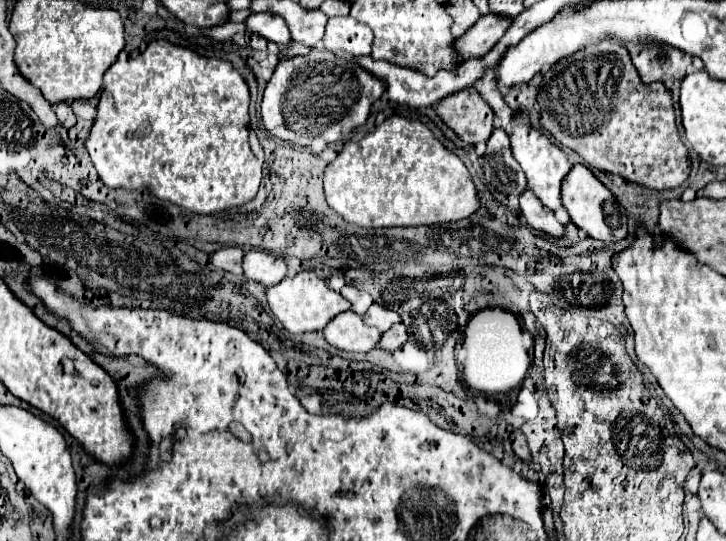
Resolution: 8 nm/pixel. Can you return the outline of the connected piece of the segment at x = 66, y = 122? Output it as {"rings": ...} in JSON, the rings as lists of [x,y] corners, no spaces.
{"rings":[[[59,103],[57,109],[55,109],[55,113],[57,113],[57,119],[59,119],[59,123],[63,127],[71,129],[75,125],[75,113],[73,113],[73,109],[67,103]]]}

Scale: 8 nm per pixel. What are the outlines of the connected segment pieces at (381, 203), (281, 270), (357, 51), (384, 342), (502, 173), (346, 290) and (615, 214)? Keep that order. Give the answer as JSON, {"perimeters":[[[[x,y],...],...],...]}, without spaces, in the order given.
{"perimeters":[[[[401,115],[385,119],[361,141],[347,141],[343,145],[337,159],[325,169],[325,195],[331,209],[335,209],[347,223],[359,227],[439,225],[465,219],[481,207],[477,199],[477,187],[471,181],[463,161],[455,153],[447,151],[421,121]]],[[[251,249],[245,253],[243,271],[247,279],[263,283],[265,287],[279,283],[287,275],[283,259],[261,249]]],[[[331,17],[323,35],[325,49],[351,57],[351,55],[369,55],[373,33],[367,25],[351,17]]],[[[397,323],[395,327],[391,327],[389,331],[385,331],[379,339],[379,347],[385,351],[395,351],[399,347],[403,347],[403,343],[407,341],[407,331],[403,323]]],[[[495,127],[487,141],[487,151],[481,157],[485,181],[503,195],[519,195],[525,187],[525,175],[509,149],[509,135]]],[[[345,285],[345,287],[341,289],[341,295],[343,295],[347,301],[351,301],[351,311],[355,311],[357,315],[363,315],[363,313],[367,311],[367,307],[373,303],[373,299],[371,299],[369,293],[359,291],[359,289],[351,287],[351,285]]],[[[575,165],[567,179],[563,179],[561,187],[561,201],[563,207],[567,209],[571,221],[583,229],[587,235],[593,239],[601,241],[621,241],[627,235],[627,213],[625,209],[617,203],[613,193],[585,167],[585,165]]]]}

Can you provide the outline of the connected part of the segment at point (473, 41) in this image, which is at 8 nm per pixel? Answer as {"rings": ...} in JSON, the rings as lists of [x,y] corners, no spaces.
{"rings":[[[483,15],[463,37],[455,41],[455,49],[461,59],[481,57],[499,43],[511,23],[513,19],[503,19],[501,15]]]}

